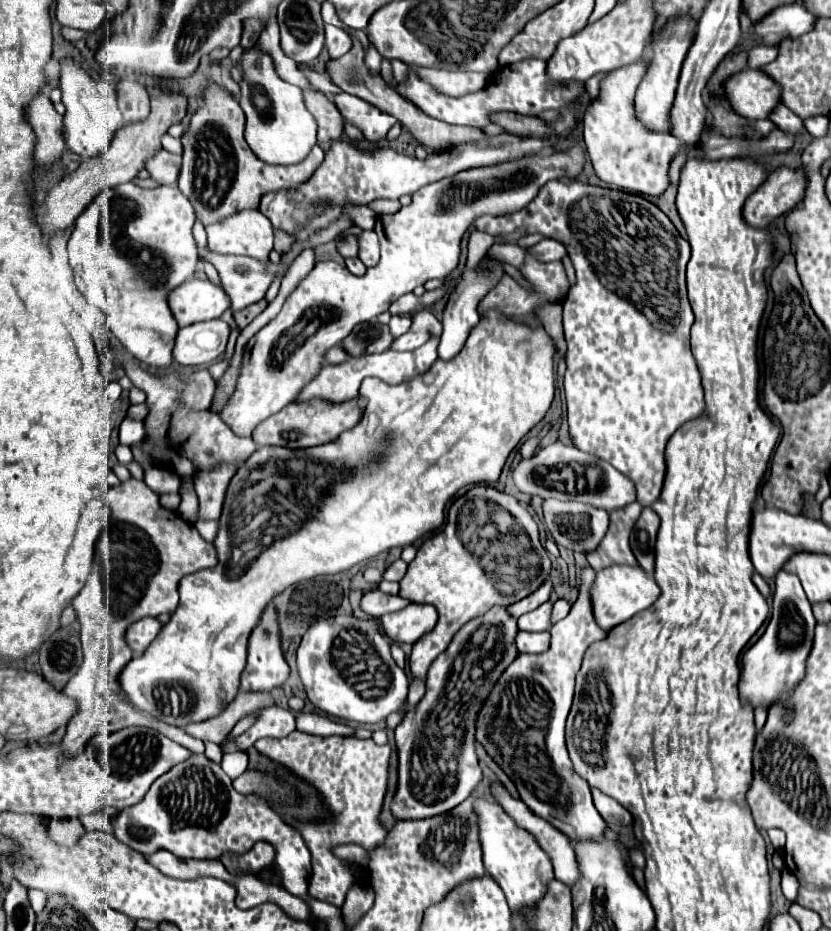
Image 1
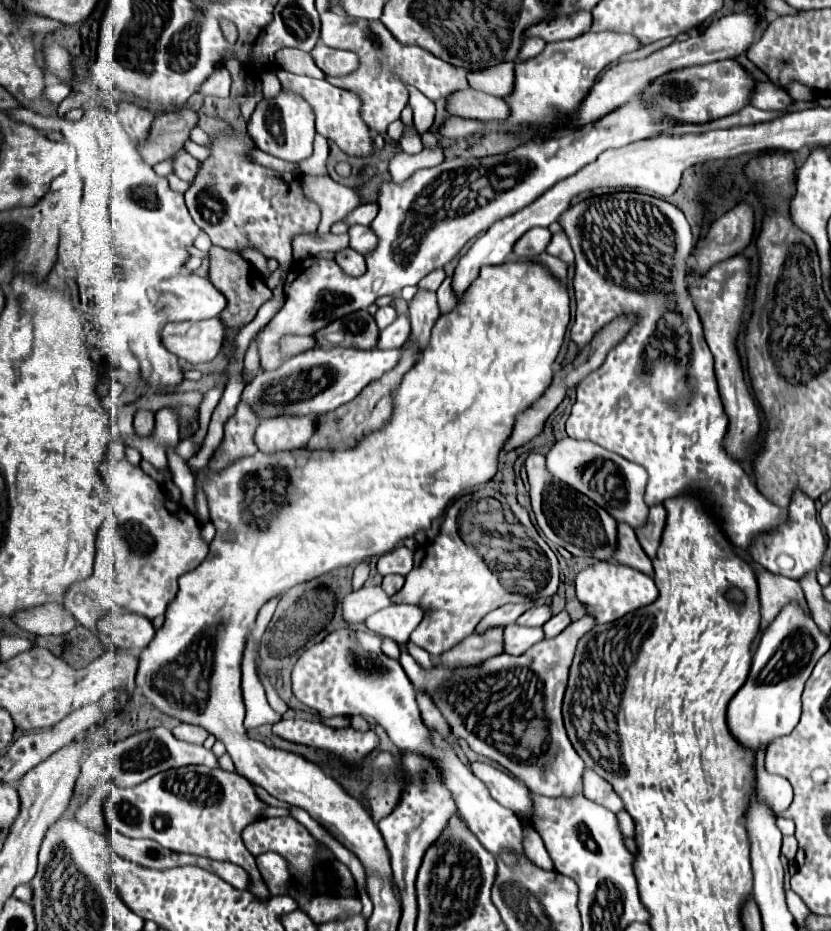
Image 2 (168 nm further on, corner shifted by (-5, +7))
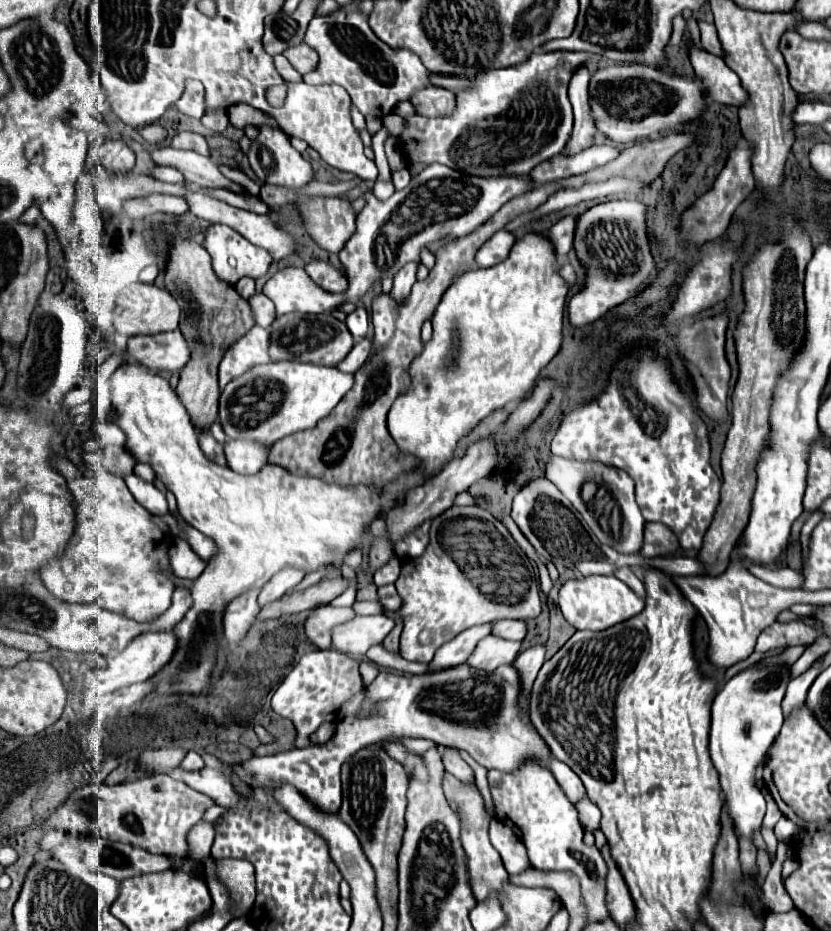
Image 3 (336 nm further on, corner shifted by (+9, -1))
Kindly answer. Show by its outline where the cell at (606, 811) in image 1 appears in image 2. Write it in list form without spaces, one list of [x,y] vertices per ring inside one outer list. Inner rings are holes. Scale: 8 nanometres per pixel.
[[[590,768],[584,770],[582,784],[584,784],[584,796],[588,796],[592,802],[596,802],[612,812],[624,810],[624,804],[620,802],[620,798],[612,790],[612,786],[608,786],[608,782],[604,782],[600,776],[596,776],[594,770],[590,770]]]

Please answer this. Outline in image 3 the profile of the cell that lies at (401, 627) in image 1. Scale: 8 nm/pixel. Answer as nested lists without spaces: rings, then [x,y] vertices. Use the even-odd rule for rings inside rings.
[[[386,614],[356,616],[350,622],[334,628],[332,646],[346,654],[364,656],[370,646],[382,644],[394,626],[396,622]]]

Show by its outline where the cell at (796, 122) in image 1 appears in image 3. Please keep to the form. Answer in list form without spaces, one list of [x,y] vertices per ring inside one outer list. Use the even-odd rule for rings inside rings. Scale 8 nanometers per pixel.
[[[692,48],[690,50],[690,62],[696,70],[696,76],[706,86],[706,92],[712,100],[736,106],[740,108],[744,102],[748,102],[748,94],[740,84],[740,78],[736,72],[732,72],[726,62],[710,52]]]

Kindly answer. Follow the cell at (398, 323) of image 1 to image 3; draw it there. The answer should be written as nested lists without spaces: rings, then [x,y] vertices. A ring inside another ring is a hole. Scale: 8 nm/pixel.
[[[358,304],[358,308],[352,314],[348,314],[346,326],[348,326],[350,334],[356,340],[360,340],[360,338],[366,336],[366,332],[368,332],[368,314],[366,314],[366,308],[362,304]]]

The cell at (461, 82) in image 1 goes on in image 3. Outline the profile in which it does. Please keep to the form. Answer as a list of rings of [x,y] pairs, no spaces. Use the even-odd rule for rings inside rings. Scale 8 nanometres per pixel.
[[[336,10],[328,16],[312,18],[304,42],[320,56],[318,68],[304,76],[306,84],[338,84],[346,88],[354,106],[364,116],[384,118],[402,100],[410,100],[418,90],[432,86],[430,72],[410,50],[394,50],[384,44],[368,26],[364,14],[356,10]]]

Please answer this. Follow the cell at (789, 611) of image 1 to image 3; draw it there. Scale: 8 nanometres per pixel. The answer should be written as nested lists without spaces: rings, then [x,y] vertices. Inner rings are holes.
[[[768,664],[750,666],[730,678],[716,694],[712,704],[712,728],[710,728],[710,756],[720,774],[720,786],[728,816],[734,824],[738,838],[752,840],[754,830],[762,826],[766,802],[756,788],[756,768],[764,762],[768,748],[782,728],[782,700],[790,684],[790,666]]]

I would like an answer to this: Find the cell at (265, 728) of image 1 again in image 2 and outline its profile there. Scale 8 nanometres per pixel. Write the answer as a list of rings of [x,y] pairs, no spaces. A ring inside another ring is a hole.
[[[252,634],[246,640],[244,660],[242,660],[242,698],[246,706],[246,728],[258,728],[262,724],[274,724],[282,720],[280,714],[276,714],[264,694],[264,686],[258,678],[258,662],[256,662],[256,642]]]

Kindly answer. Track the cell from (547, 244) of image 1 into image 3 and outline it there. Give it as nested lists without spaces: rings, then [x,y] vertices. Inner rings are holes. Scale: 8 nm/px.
[[[498,230],[476,254],[476,264],[480,268],[490,268],[494,264],[500,264],[502,260],[508,258],[510,248],[514,246],[516,236],[512,236],[506,230]]]

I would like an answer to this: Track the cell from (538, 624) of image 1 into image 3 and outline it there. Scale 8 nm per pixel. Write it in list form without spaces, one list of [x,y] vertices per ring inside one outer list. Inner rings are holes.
[[[498,620],[494,622],[492,634],[506,640],[522,640],[526,636],[526,622],[522,620]]]

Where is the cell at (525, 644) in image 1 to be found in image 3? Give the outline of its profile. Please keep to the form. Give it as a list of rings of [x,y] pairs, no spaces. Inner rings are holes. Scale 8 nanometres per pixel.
[[[490,634],[478,642],[474,654],[468,658],[468,664],[478,672],[496,670],[502,664],[514,662],[520,652],[520,646],[522,642],[510,642]]]

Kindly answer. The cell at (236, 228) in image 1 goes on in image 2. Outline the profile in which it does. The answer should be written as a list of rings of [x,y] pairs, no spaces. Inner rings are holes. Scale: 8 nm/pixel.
[[[242,250],[242,258],[248,260],[248,262],[250,262],[250,264],[252,264],[252,266],[262,274],[262,276],[268,278],[268,276],[272,274],[272,272],[268,270],[268,266],[266,266],[268,260],[266,260],[260,252],[256,252],[256,250]]]

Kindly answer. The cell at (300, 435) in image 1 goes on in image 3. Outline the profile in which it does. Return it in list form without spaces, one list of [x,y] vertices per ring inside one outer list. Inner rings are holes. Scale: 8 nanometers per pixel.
[[[228,440],[226,446],[226,460],[232,470],[238,474],[256,474],[268,462],[268,446],[262,442],[246,442],[246,440]]]

